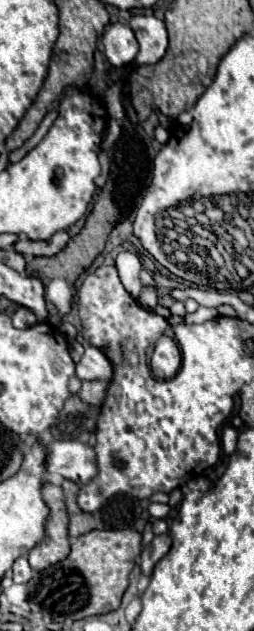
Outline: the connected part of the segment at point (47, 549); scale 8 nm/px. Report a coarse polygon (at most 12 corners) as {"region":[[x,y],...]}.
{"region":[[46,483],[44,541],[28,555],[34,571],[66,559],[68,513],[60,487]]}

